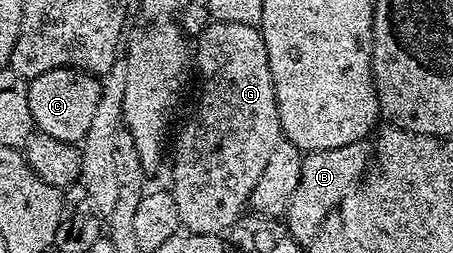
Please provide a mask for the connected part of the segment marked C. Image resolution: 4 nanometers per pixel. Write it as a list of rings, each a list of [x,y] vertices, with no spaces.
[[[69,66],[44,72],[28,85],[32,121],[43,135],[50,138],[58,138],[67,144],[83,141],[94,122],[101,91],[101,81],[79,68]]]

